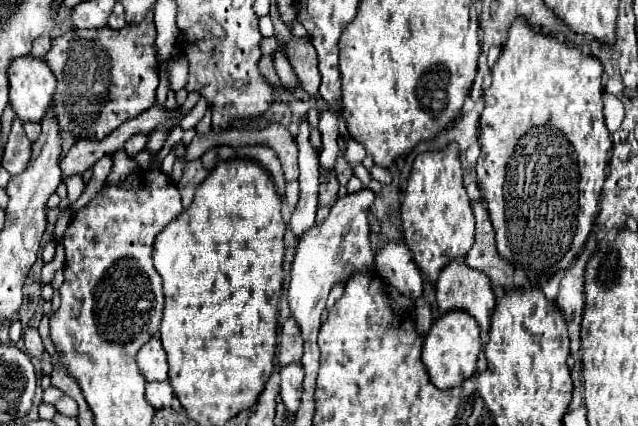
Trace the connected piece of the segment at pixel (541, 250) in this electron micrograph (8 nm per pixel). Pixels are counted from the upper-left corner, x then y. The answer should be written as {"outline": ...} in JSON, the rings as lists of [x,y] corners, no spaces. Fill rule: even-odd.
{"outline":[[[516,18],[508,30],[508,40],[502,48],[502,54],[498,58],[498,62],[494,64],[494,68],[490,70],[492,82],[490,86],[484,90],[484,110],[480,114],[480,144],[482,144],[482,154],[476,162],[476,174],[478,174],[478,184],[480,184],[480,192],[488,204],[488,212],[490,212],[490,222],[496,230],[496,246],[498,252],[510,260],[514,266],[520,266],[526,270],[526,276],[530,278],[530,282],[544,282],[546,278],[550,278],[552,274],[562,274],[562,270],[566,270],[566,266],[570,266],[572,258],[578,254],[578,250],[584,246],[592,224],[594,224],[594,216],[598,212],[598,196],[602,190],[602,184],[606,180],[604,168],[608,162],[608,150],[610,150],[610,132],[606,128],[604,122],[604,112],[602,112],[602,64],[598,60],[594,60],[594,56],[584,56],[580,52],[580,48],[568,46],[564,42],[558,42],[552,34],[542,34],[542,32],[534,32],[532,26],[528,26],[526,18]]]}

